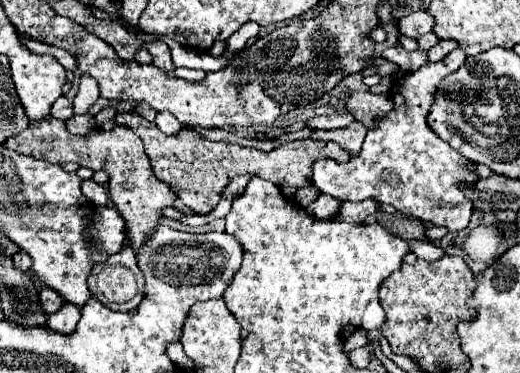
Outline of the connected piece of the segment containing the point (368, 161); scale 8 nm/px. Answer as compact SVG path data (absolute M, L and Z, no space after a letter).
M455 48L443 60L427 62L417 72L397 78L391 92L395 108L367 132L359 156L345 164L325 158L317 160L313 164L311 182L321 192L343 202L375 198L381 204L395 206L401 214L431 222L435 226L447 226L451 232L463 230L471 220L473 206L459 184L471 184L471 180L479 180L479 174L473 168L477 164L459 156L455 148L427 128L427 112L435 100L439 82L451 72L457 72L465 58L467 56L461 52L461 48Z

